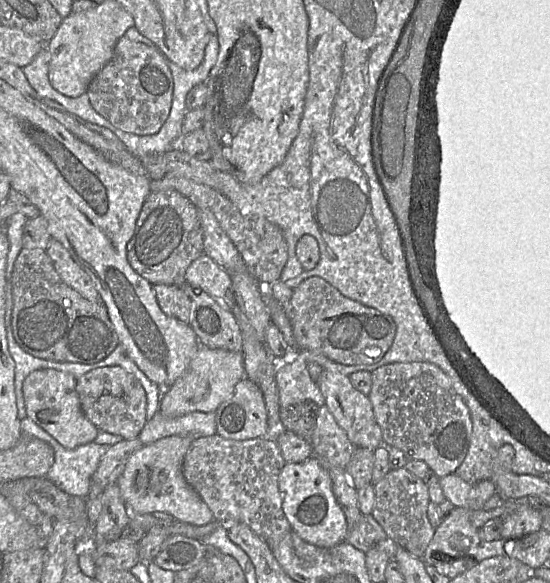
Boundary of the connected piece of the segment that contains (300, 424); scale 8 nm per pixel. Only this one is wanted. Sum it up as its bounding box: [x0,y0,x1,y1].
[280,400,319,444]

